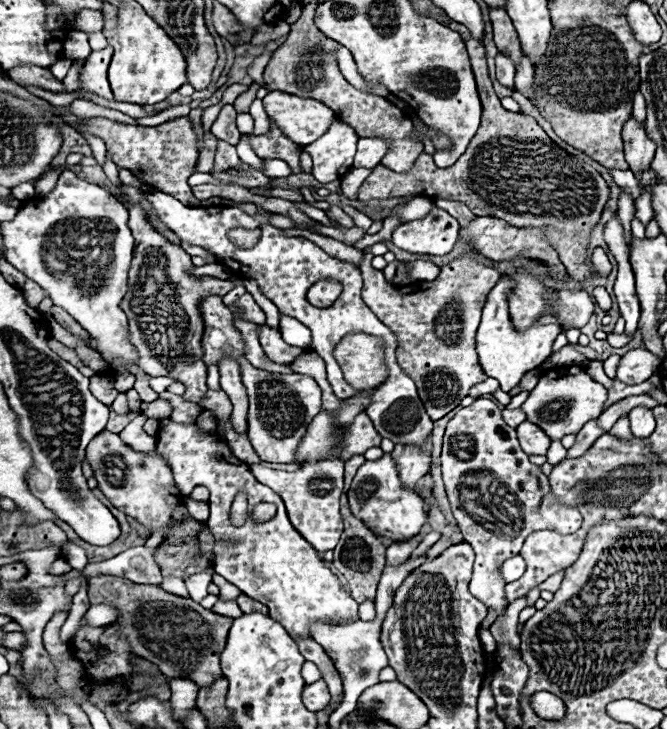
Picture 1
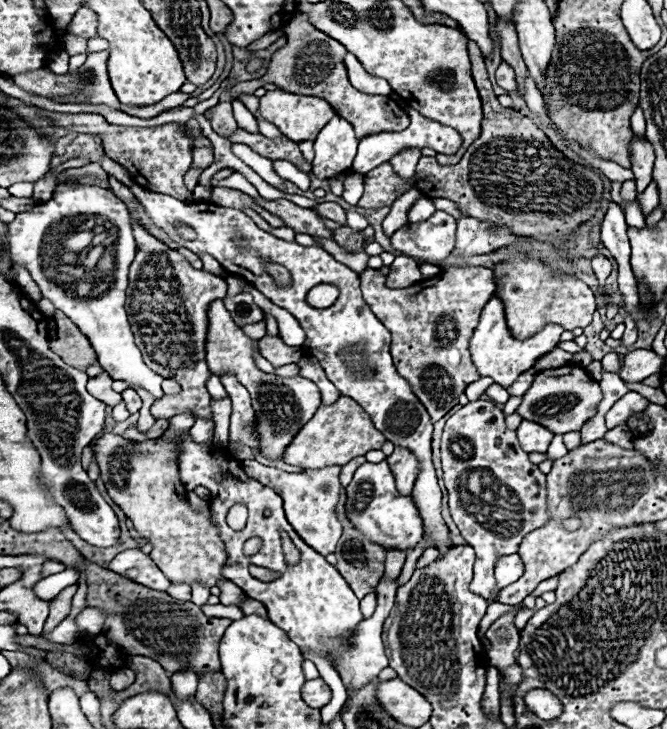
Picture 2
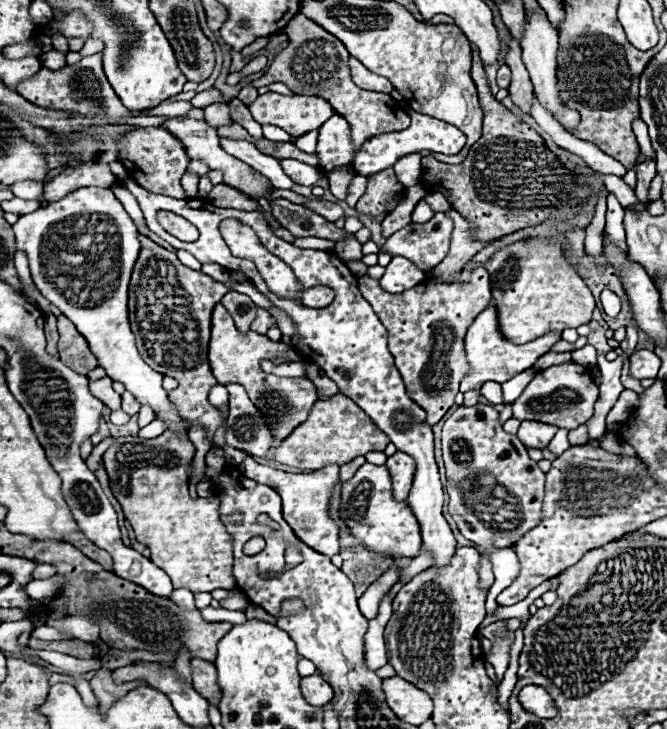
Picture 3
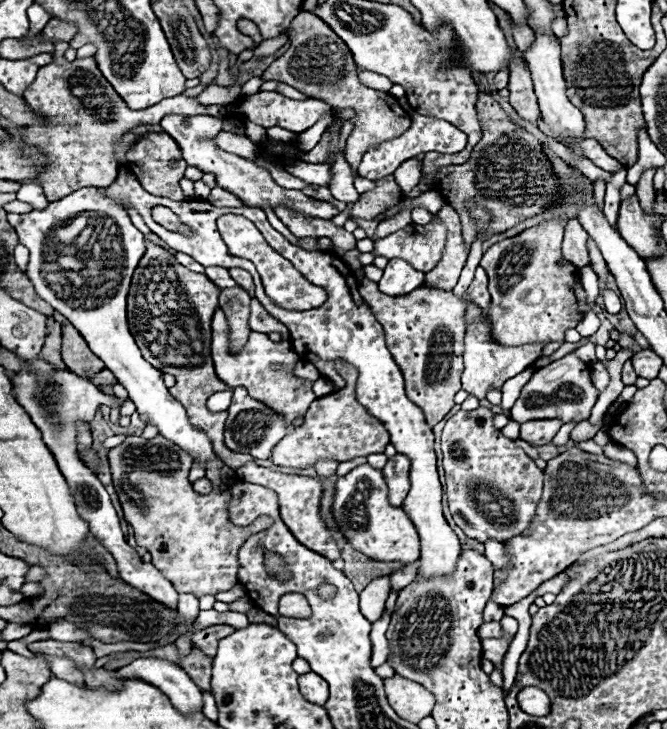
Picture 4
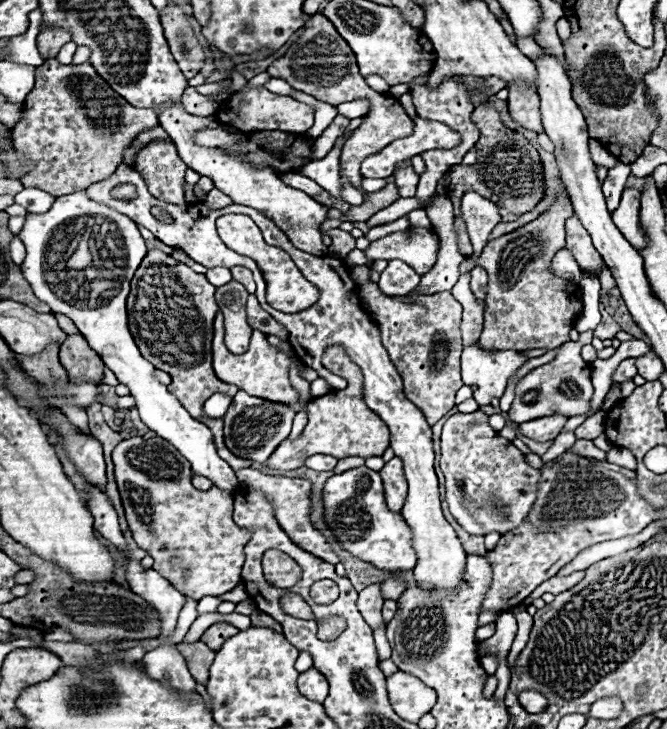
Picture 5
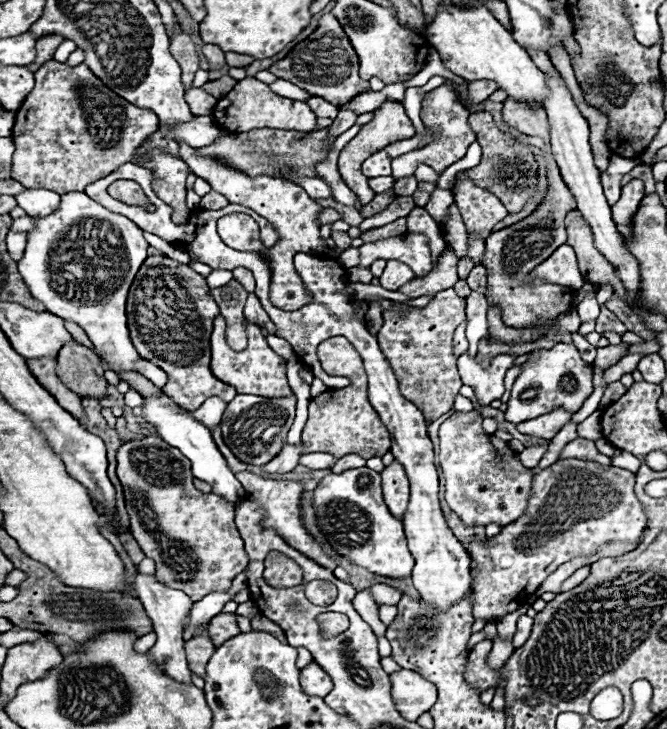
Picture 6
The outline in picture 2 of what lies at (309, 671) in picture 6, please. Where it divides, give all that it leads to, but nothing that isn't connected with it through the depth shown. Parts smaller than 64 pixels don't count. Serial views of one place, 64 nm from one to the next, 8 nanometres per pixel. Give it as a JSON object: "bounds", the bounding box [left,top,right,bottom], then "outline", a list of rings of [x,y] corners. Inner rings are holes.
{"bounds":[302,678,330,708],"outline":[[[322,678],[316,680],[306,680],[302,686],[302,700],[310,706],[310,708],[322,708],[330,702],[330,688],[326,686],[326,682]]]}

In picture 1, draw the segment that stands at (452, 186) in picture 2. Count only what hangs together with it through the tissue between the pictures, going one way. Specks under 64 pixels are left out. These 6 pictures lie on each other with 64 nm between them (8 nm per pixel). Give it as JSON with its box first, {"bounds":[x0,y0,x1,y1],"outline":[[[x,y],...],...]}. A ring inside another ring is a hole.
{"bounds":[358,16,610,282],"outline":[[[448,16],[446,26],[462,36],[470,54],[472,72],[482,100],[482,124],[476,136],[468,144],[464,156],[460,156],[460,160],[450,168],[438,168],[432,156],[426,152],[422,152],[412,170],[404,174],[396,174],[378,164],[358,188],[358,200],[366,202],[424,194],[434,200],[458,200],[476,216],[496,216],[508,224],[516,224],[518,228],[542,226],[548,240],[556,244],[568,274],[576,282],[596,278],[598,274],[588,262],[588,242],[610,196],[606,180],[582,158],[568,154],[556,142],[552,142],[534,118],[504,110],[488,78],[484,44],[472,38],[468,28],[452,22]]]}

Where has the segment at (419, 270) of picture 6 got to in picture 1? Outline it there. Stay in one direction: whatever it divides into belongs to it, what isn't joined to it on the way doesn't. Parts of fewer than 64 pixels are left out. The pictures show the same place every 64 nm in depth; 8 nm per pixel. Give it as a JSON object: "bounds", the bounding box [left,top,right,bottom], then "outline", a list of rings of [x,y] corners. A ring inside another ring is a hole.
{"bounds":[392,206,460,256],"outline":[[[432,206],[424,218],[396,226],[392,242],[412,254],[444,256],[454,248],[458,230],[460,226],[456,218],[452,218],[446,210]]]}

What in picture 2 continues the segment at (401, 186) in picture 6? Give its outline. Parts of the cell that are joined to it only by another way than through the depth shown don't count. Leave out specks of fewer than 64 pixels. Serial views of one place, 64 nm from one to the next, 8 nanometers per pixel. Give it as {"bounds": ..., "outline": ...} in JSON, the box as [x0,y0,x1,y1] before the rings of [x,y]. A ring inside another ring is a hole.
{"bounds":[390,148,422,178],"outline":[[[404,148],[400,150],[396,156],[392,156],[390,164],[394,168],[394,172],[402,178],[412,178],[414,170],[416,170],[416,162],[422,156],[420,148]]]}

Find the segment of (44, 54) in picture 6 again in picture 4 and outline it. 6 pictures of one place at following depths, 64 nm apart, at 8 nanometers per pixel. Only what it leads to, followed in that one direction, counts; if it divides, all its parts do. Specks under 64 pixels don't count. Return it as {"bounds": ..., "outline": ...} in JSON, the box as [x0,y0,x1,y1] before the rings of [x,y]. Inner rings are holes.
{"bounds":[42,20,78,42],"outline":[[[50,20],[50,22],[46,24],[46,28],[42,30],[44,38],[50,40],[50,42],[56,42],[56,40],[66,40],[66,42],[70,42],[70,40],[76,36],[76,32],[78,32],[76,24],[66,22],[66,20]]]}

